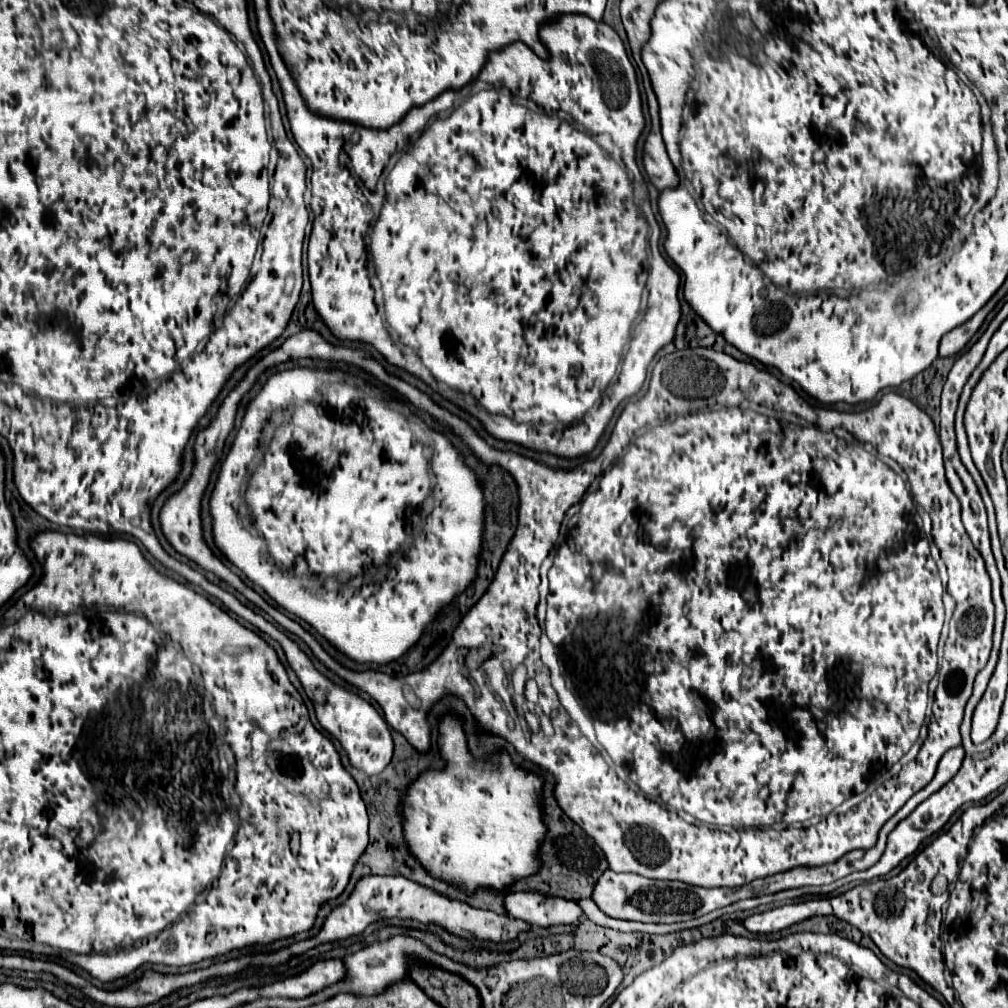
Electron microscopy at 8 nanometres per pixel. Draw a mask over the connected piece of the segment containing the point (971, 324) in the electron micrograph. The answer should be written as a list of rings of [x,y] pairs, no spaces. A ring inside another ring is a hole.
[[[989,306],[983,308],[979,314],[975,314],[975,318],[967,320],[963,326],[957,326],[955,330],[947,332],[939,346],[939,356],[953,356],[953,354],[961,352],[967,346],[967,342],[975,336],[975,332],[981,328],[987,314],[989,314]]]

